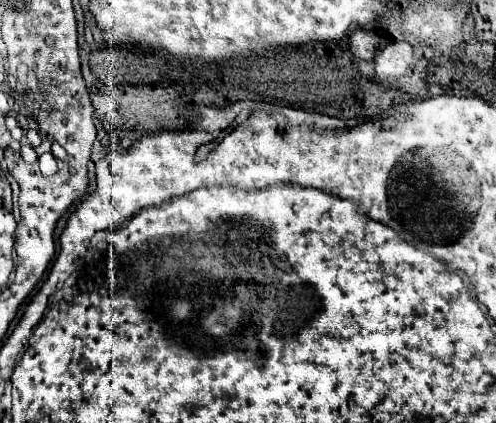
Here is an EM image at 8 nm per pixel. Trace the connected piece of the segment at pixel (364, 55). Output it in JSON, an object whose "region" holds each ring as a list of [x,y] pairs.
{"region":[[[355,29],[349,33],[349,49],[355,57],[359,59],[367,59],[371,61],[375,57],[379,39],[375,31],[367,31],[367,29]]]}

